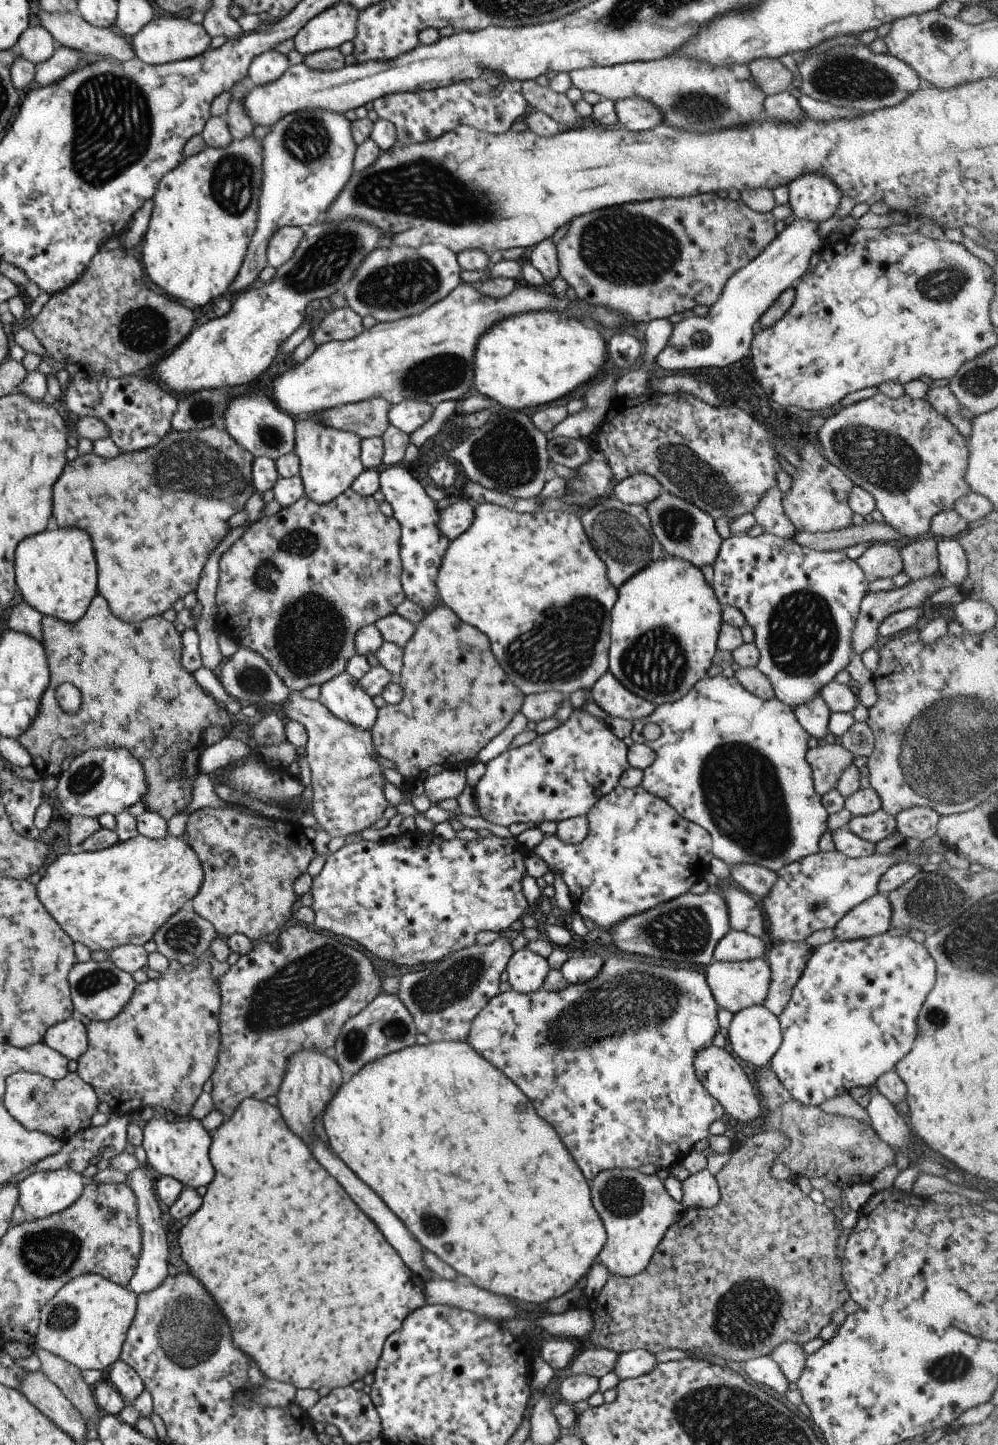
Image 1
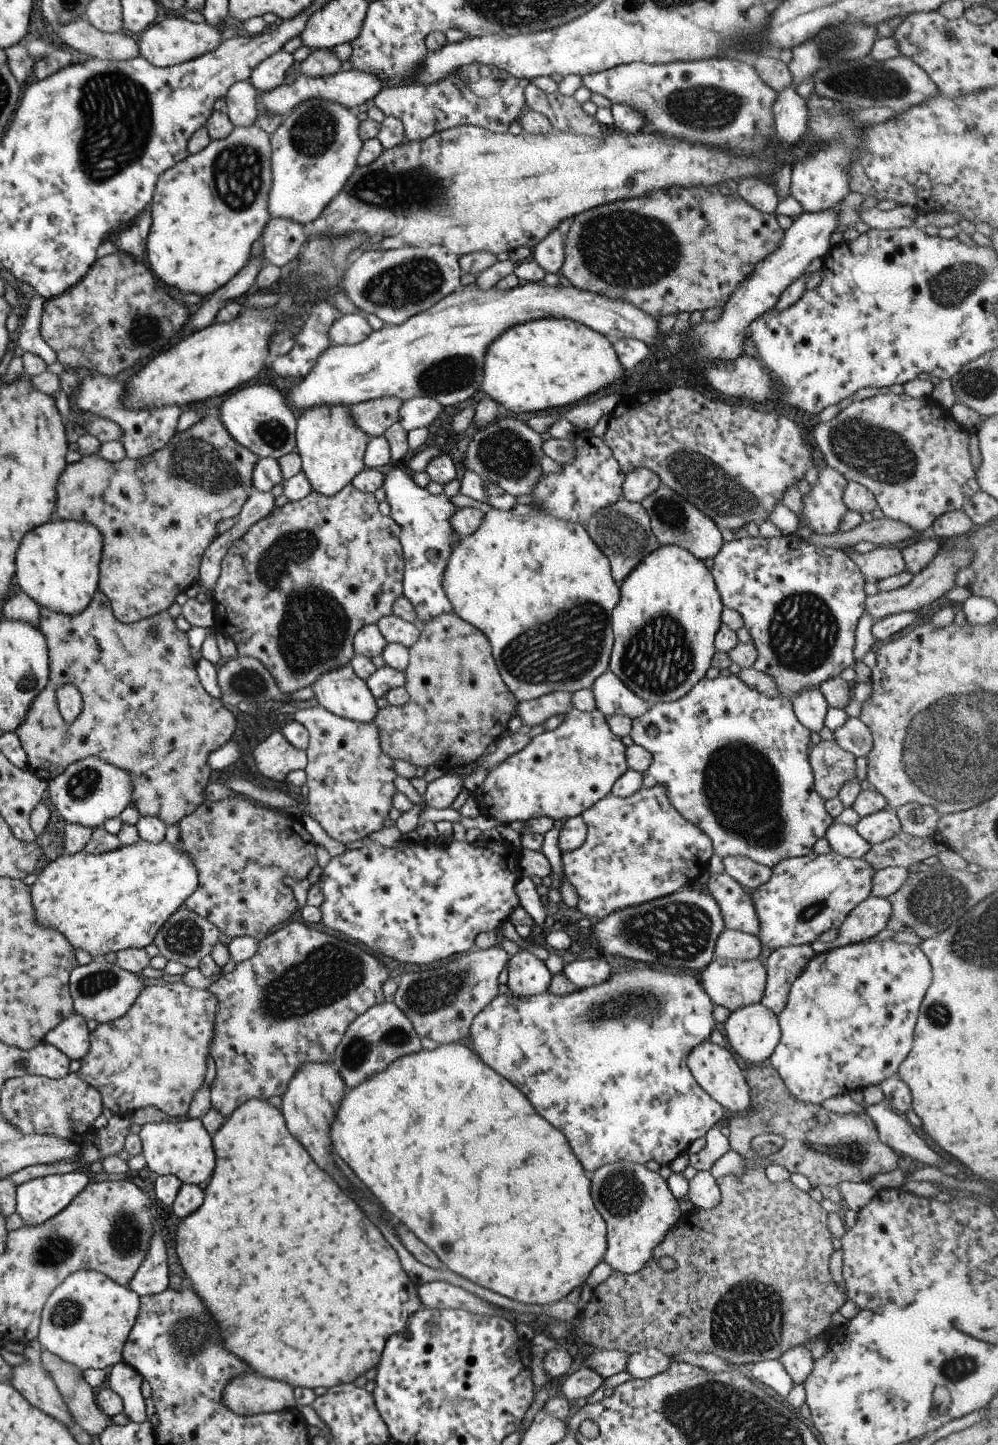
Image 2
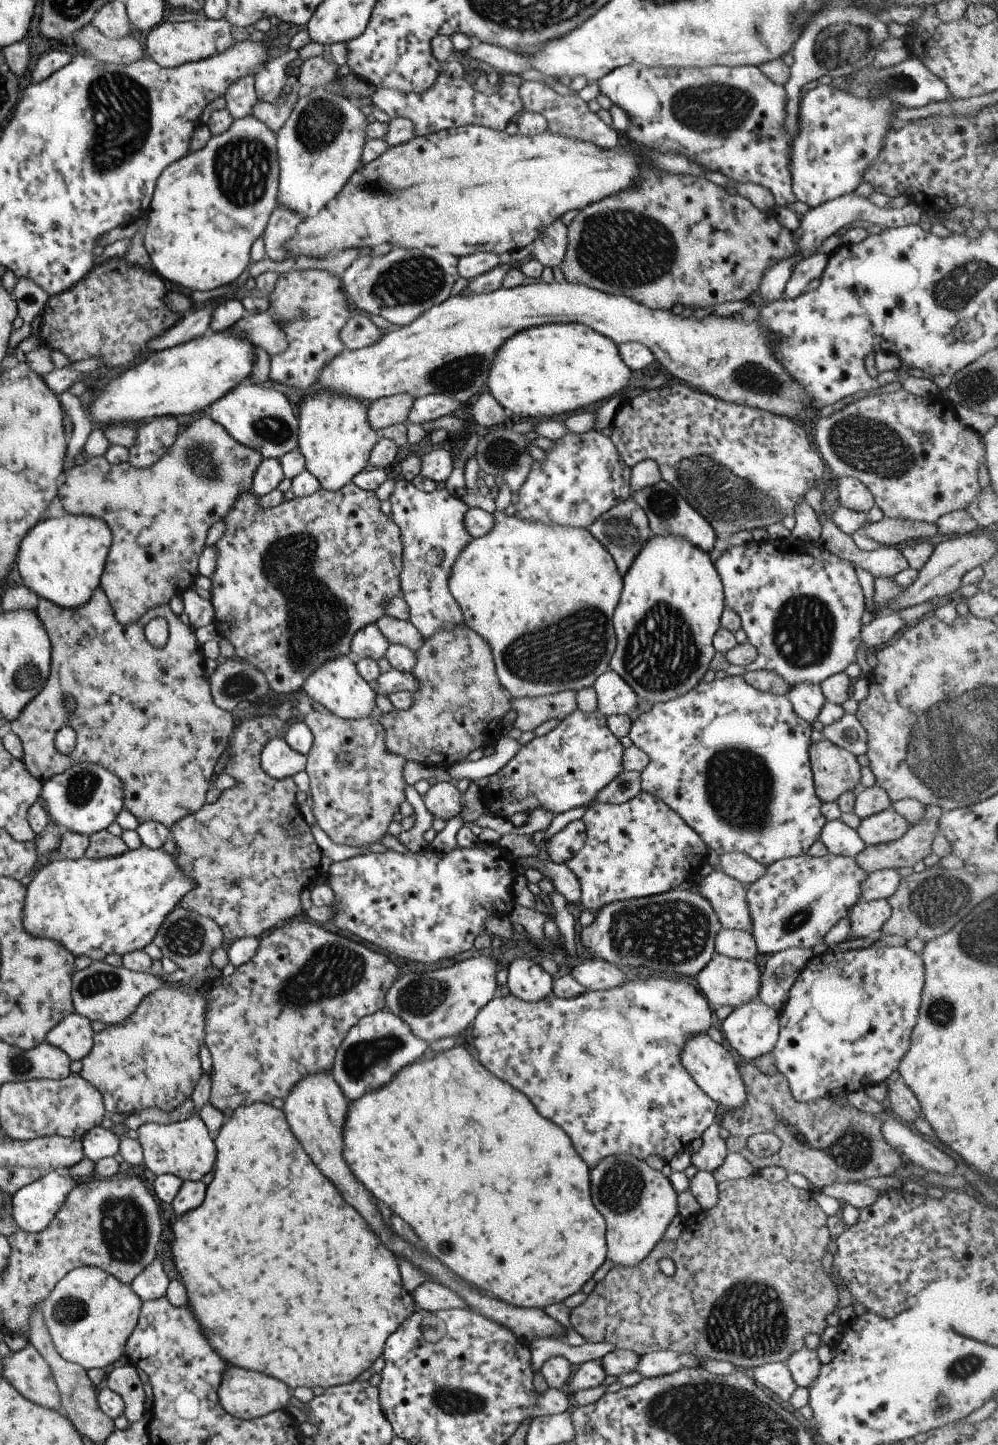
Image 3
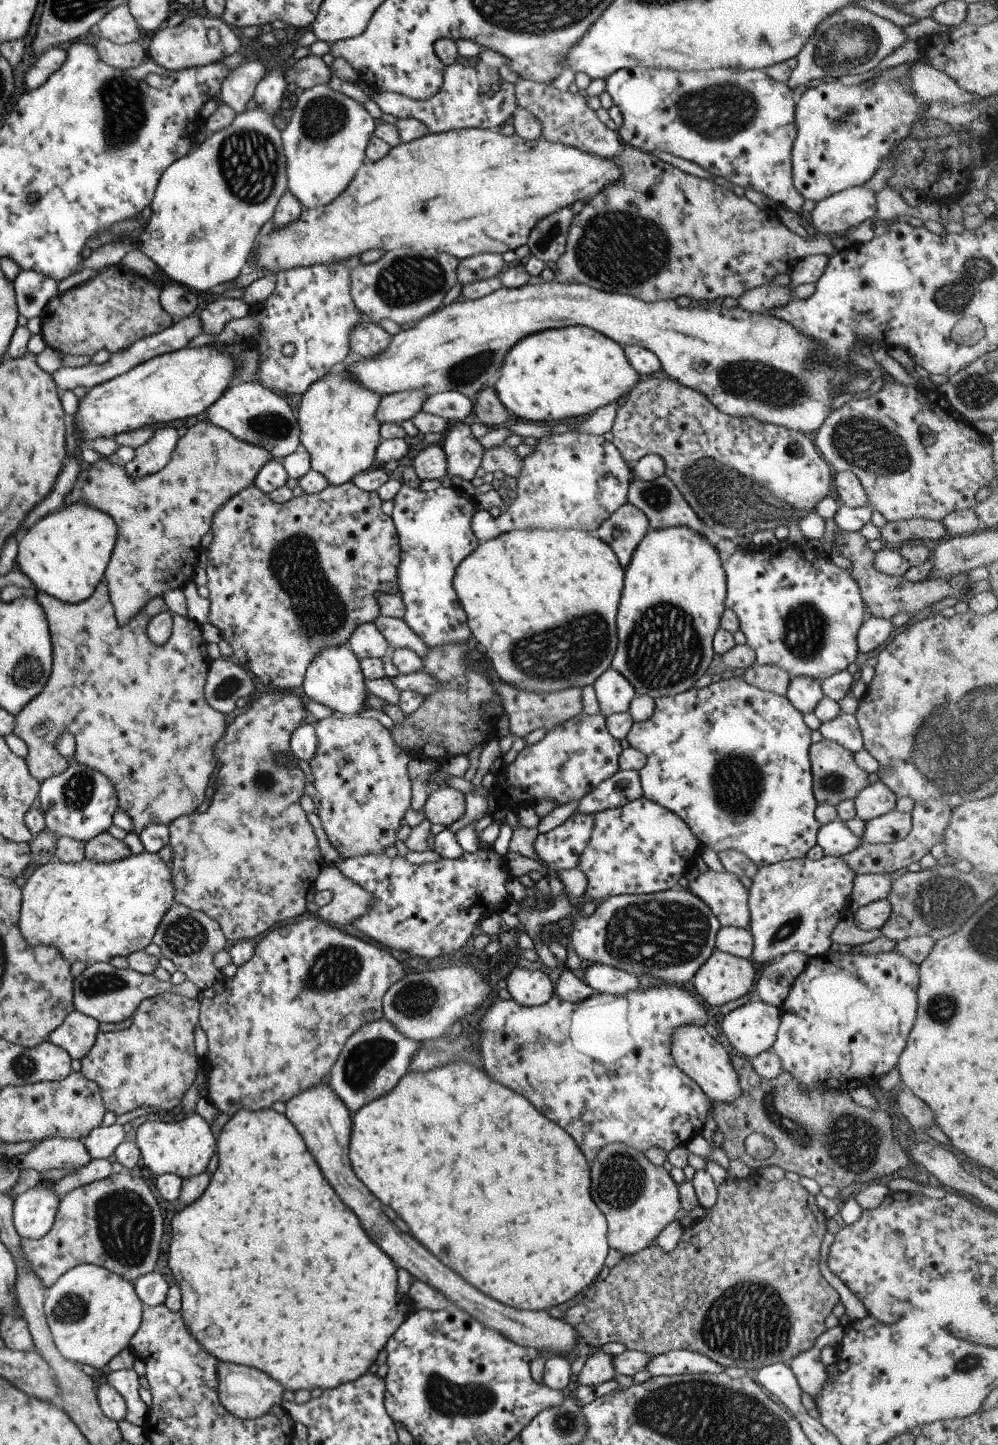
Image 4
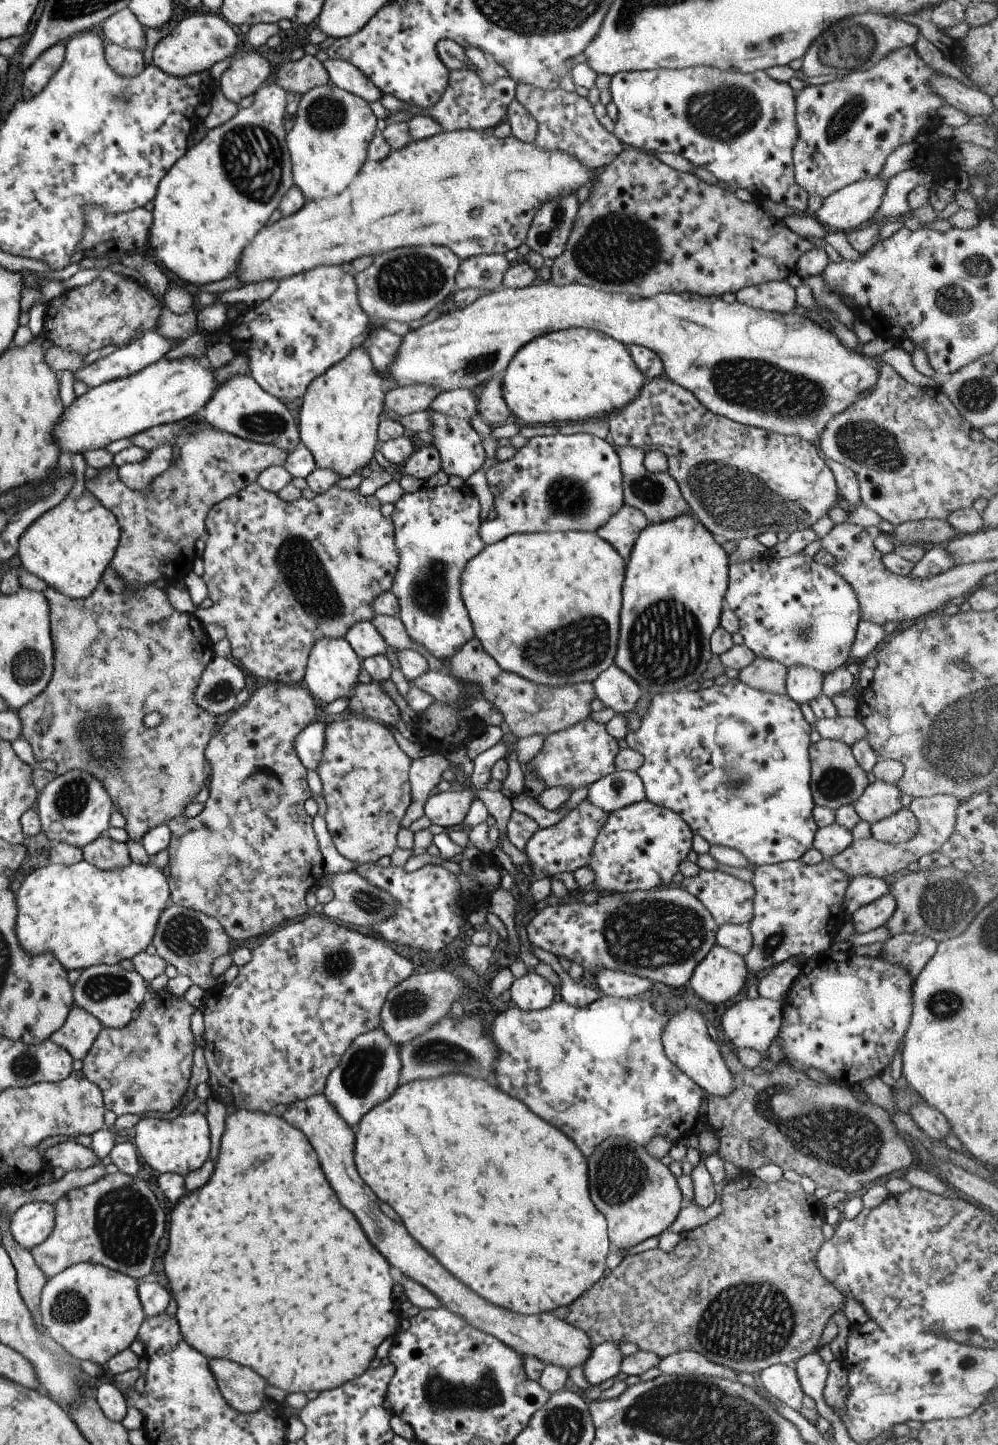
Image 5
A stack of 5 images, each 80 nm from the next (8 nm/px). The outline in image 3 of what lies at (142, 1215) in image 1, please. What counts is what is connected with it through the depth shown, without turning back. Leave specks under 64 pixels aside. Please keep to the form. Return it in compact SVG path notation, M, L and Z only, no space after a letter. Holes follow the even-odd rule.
M157 1254L154 1261L128 1284L142 1301L157 1300L165 1296L169 1280L162 1266L161 1256Z

